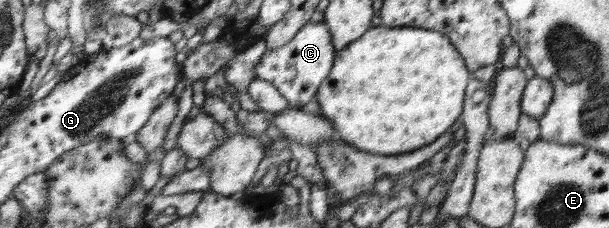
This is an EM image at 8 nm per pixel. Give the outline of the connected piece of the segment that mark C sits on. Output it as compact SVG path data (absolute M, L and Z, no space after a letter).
M308 22L280 49L267 49L260 62L254 67L256 78L271 83L285 96L290 108L300 108L306 101L312 101L318 87L321 87L334 61L334 42L329 27L323 22Z

